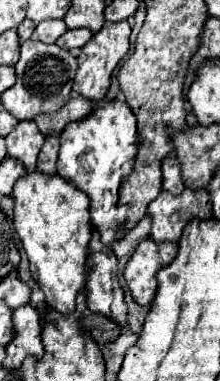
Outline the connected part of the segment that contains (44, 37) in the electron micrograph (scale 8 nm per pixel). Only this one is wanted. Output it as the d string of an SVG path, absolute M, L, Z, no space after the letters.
M53 19L53 21L43 21L43 23L39 23L37 29L35 29L35 35L37 35L39 41L51 45L51 43L55 43L65 31L67 31L65 21Z

